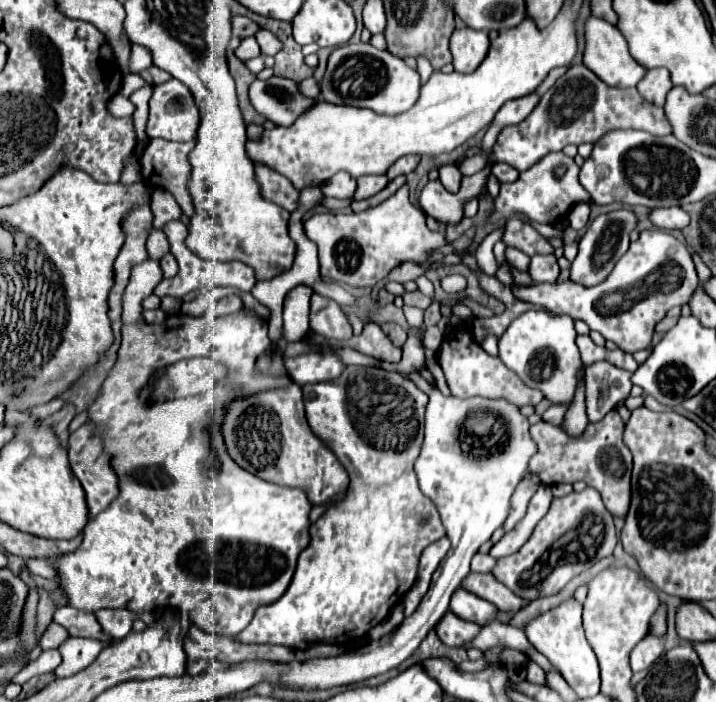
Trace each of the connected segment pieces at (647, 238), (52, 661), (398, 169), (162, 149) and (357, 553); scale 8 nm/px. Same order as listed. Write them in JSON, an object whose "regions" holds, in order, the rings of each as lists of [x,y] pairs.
{"regions":[[[[652,228],[640,232],[640,238],[630,244],[610,276],[596,286],[588,288],[574,280],[566,280],[556,284],[512,286],[512,292],[524,302],[540,304],[556,314],[570,314],[572,318],[584,320],[592,330],[598,330],[624,352],[638,352],[650,346],[654,326],[666,312],[678,304],[686,304],[698,284],[700,280],[688,246],[670,232]]],[[[44,650],[36,660],[28,662],[28,666],[24,666],[22,672],[18,672],[18,674],[16,674],[12,680],[8,680],[8,682],[24,684],[24,682],[30,680],[32,676],[52,672],[60,662],[62,662],[62,658],[60,658],[60,652],[58,652],[58,650]]],[[[404,156],[404,158],[400,158],[396,164],[392,164],[392,166],[388,168],[386,176],[392,180],[392,178],[396,178],[396,176],[410,174],[410,172],[418,166],[418,162],[420,162],[420,156]]],[[[196,136],[190,142],[176,144],[168,140],[150,140],[144,148],[144,184],[170,192],[182,212],[191,218],[194,214],[191,196],[188,192],[190,162],[188,154],[196,146]]],[[[348,366],[336,382],[320,382],[316,386],[304,386],[302,390],[310,428],[316,436],[326,440],[350,474],[348,496],[330,506],[326,514],[312,524],[312,542],[300,552],[298,568],[288,590],[276,602],[256,610],[248,628],[234,636],[240,644],[278,644],[294,650],[308,650],[308,646],[320,642],[346,646],[346,642],[362,640],[412,588],[418,578],[418,562],[424,548],[446,536],[440,514],[434,502],[420,492],[414,472],[414,462],[424,442],[424,410],[428,396],[414,382],[378,366]]]]}

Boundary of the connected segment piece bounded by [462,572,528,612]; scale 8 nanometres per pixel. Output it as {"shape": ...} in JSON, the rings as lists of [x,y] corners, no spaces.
{"shape":[[[470,572],[468,578],[464,578],[462,588],[492,602],[502,612],[518,612],[528,604],[528,600],[512,594],[512,590],[508,590],[504,584],[500,584],[492,574]]]}

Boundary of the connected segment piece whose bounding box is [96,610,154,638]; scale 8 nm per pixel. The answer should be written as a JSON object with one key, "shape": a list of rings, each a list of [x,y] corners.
{"shape":[[[98,610],[96,618],[102,626],[102,632],[110,638],[124,638],[124,634],[132,630],[134,618],[154,622],[154,614],[132,614],[130,610]]]}

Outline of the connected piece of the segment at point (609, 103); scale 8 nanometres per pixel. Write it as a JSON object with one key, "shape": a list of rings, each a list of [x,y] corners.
{"shape":[[[584,64],[570,66],[570,70],[542,96],[540,104],[526,120],[522,120],[516,126],[506,126],[498,134],[494,148],[490,150],[490,154],[484,156],[484,160],[474,160],[474,156],[470,156],[470,158],[464,158],[464,162],[458,168],[462,174],[470,176],[474,172],[484,170],[486,164],[506,162],[518,172],[524,172],[550,152],[560,152],[568,144],[578,146],[584,142],[596,142],[608,130],[618,130],[618,128],[644,130],[654,136],[672,134],[672,126],[664,110],[648,104],[636,88],[628,88],[628,90],[612,88],[612,86],[606,86]]]}

